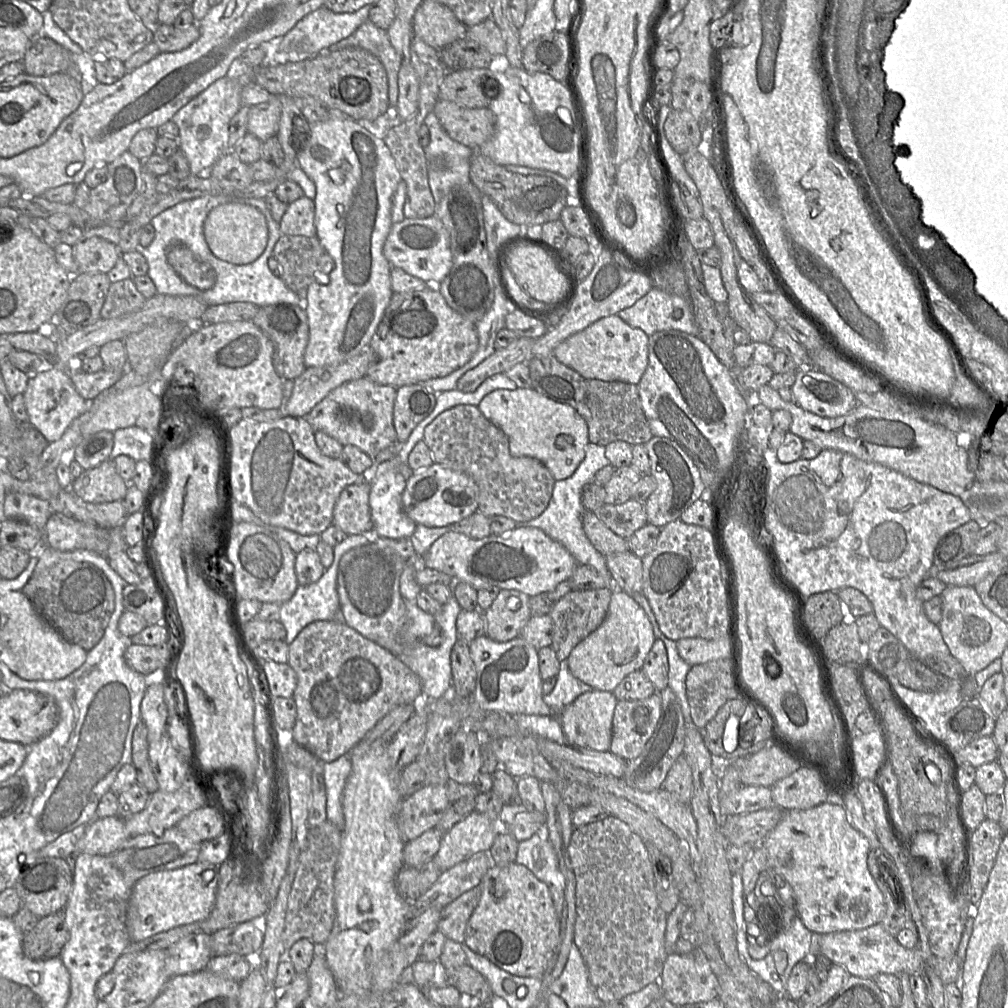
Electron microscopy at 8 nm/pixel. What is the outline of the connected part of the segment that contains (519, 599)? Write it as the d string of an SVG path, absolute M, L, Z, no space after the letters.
M500 589L492 604L483 611L485 635L496 642L518 637L531 618L529 598L518 590Z

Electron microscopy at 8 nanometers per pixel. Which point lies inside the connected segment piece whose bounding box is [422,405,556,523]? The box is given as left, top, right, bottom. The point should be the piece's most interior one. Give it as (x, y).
(462, 439)

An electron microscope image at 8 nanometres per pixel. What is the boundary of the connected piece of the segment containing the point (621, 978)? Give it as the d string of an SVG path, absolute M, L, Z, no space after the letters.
M608 816L603 820L587 824L580 828L574 828L568 846L568 855L576 880L576 920L573 943L578 947L587 965L589 980L598 998L603 1003L614 1002L640 991L652 982L658 981L663 970L664 962L668 956L665 949L665 931L668 914L661 909L657 900L654 873L644 841L625 822L614 816Z

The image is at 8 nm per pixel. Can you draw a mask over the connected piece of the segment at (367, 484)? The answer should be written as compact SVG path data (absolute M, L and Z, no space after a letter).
M369 477L361 483L347 486L339 495L333 512L333 524L347 535L373 534L373 522L369 505L371 482Z

